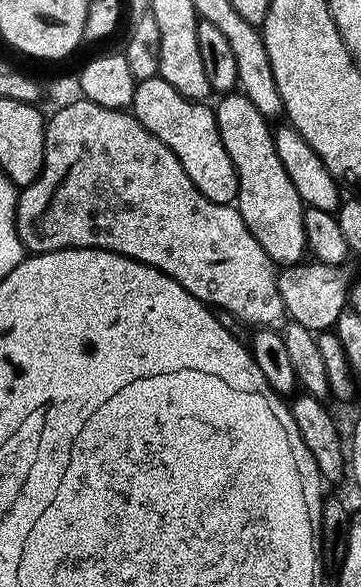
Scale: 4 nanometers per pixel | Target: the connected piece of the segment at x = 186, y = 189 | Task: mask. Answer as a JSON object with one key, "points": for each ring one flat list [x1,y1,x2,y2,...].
{"points":[[83,97,78,102,55,110,52,115,52,117,49,116,46,124,45,161,42,163,42,171,38,175,37,181,23,188,19,194,18,235,27,252,42,254,78,247,116,252,118,255,127,256,138,263,146,263,150,267,164,272,184,289,188,289,188,293,195,295,201,303,213,305,215,308,223,307,228,314,235,315,240,322,251,323,251,328,274,329,287,318,284,301,281,300,280,289,277,288,279,272,276,270,276,264,268,257,268,253,264,253,264,249,260,249,260,241,256,241,256,237,252,237,237,206,229,203,214,203,208,197,204,197,204,193,200,193,200,189,196,189,196,185,190,180,188,173,184,173,178,158,154,134,148,133,131,112,124,109,107,108]]}

